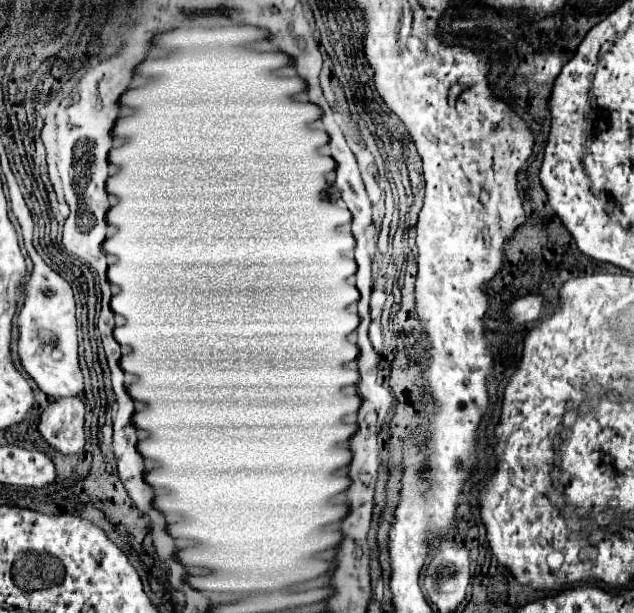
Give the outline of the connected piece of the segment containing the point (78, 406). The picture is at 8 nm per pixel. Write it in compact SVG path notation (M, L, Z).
M77 397L51 403L39 421L39 433L63 455L79 455L85 449L85 405Z

